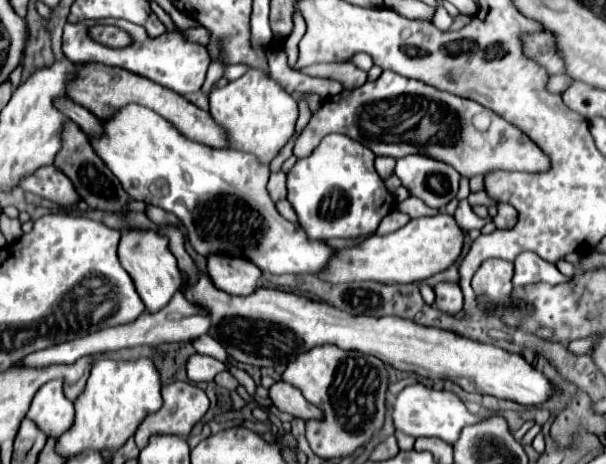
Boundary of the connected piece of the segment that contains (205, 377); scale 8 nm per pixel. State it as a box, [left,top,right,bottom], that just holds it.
[186,354,228,382]

